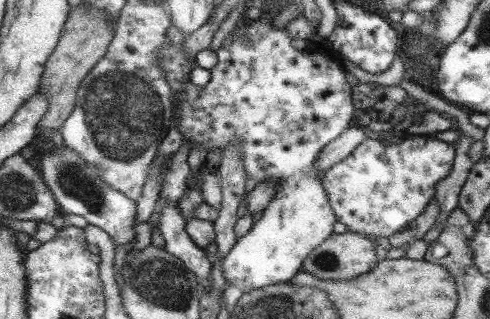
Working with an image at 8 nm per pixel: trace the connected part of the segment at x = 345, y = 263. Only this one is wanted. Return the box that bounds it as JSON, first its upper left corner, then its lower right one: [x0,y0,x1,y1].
[302,231,377,279]

